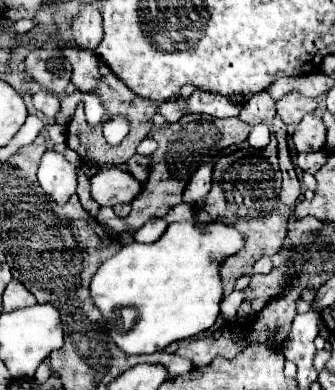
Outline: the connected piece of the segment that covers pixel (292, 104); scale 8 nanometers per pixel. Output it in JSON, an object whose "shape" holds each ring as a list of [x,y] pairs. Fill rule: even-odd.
{"shape":[[[288,93],[280,101],[276,101],[278,115],[284,123],[300,123],[300,119],[316,109],[316,101],[304,97],[300,93]]]}

